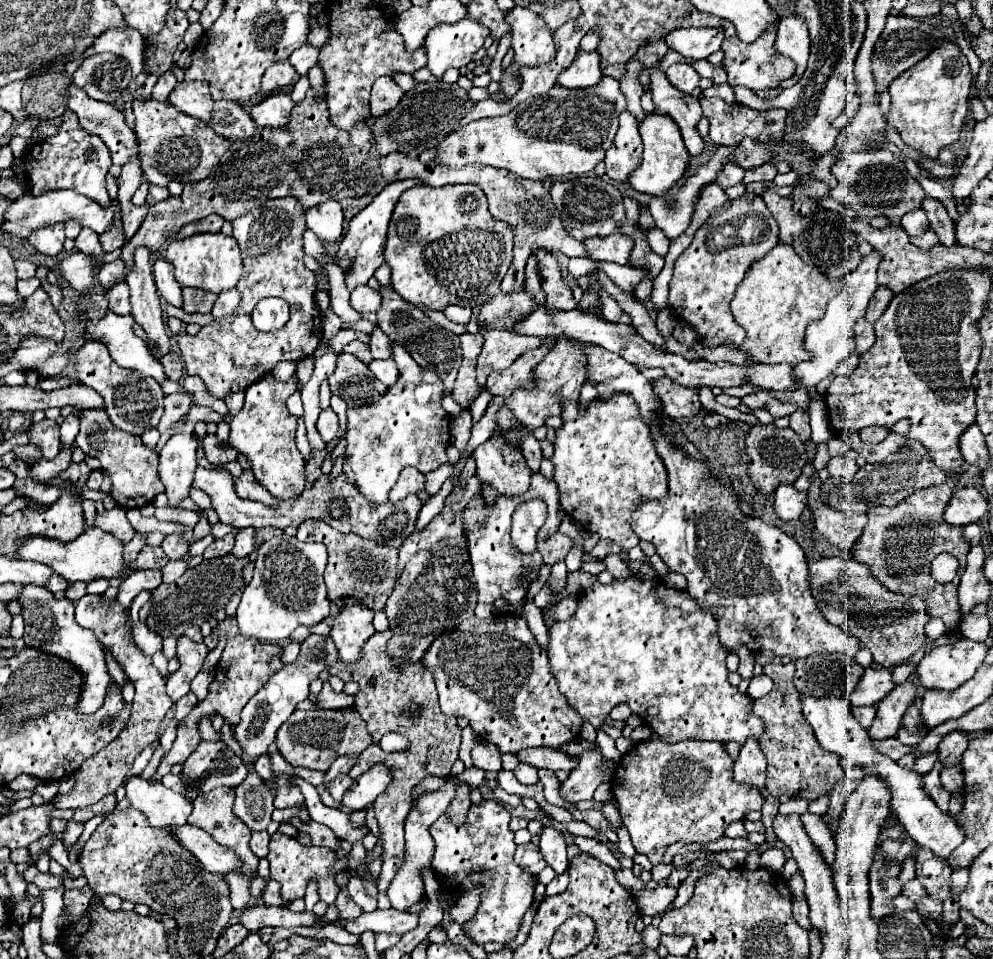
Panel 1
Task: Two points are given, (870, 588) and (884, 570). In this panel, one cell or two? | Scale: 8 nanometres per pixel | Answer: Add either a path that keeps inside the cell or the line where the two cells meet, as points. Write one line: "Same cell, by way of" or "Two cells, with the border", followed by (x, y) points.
Two cells, with the border (857, 561), (858, 563), (865, 563), (870, 568), (872, 575), (876, 576), (882, 585), (885, 585), (890, 591), (901, 594)

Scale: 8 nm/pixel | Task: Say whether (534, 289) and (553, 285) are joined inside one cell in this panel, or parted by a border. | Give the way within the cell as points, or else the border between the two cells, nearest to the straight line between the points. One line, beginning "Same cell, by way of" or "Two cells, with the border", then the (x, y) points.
Two cells, with the border (534, 253), (537, 255), (537, 262), (540, 264), (541, 282), (543, 284), (545, 293), (544, 306)

